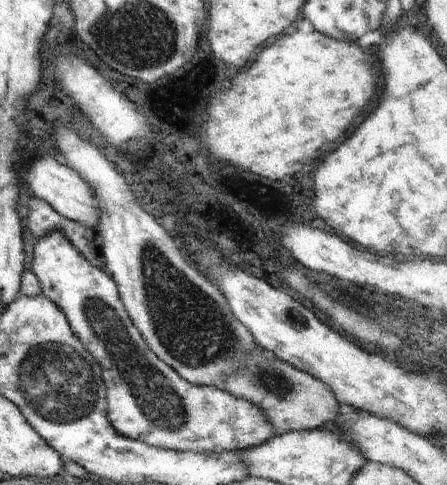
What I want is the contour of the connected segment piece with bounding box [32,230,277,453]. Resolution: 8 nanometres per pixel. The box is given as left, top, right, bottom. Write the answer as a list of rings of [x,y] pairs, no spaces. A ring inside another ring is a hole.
[[[54,230],[36,242],[32,269],[44,296],[64,312],[72,332],[102,369],[108,420],[120,436],[161,449],[220,453],[256,448],[277,435],[270,420],[248,400],[186,382],[164,364],[132,324],[111,276],[94,268],[60,232]]]

